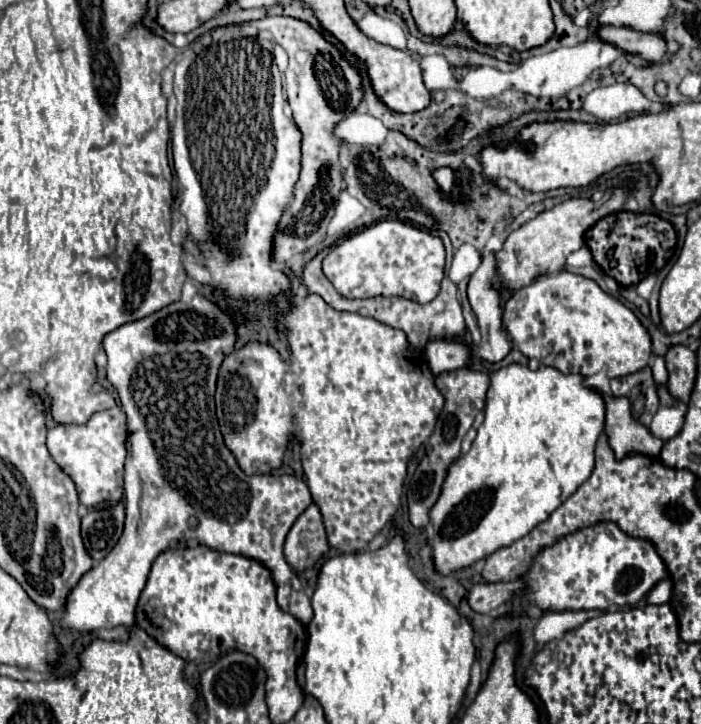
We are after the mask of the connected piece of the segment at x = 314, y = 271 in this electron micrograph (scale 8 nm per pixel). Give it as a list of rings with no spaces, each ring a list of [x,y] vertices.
[[[318,253],[312,261],[308,261],[304,265],[304,271],[302,271],[302,283],[306,287],[308,293],[316,293],[320,295],[330,307],[334,307],[336,311],[350,311],[350,313],[360,313],[364,317],[372,317],[384,325],[390,325],[396,329],[402,329],[406,335],[408,335],[408,341],[412,345],[416,345],[416,349],[422,349],[430,339],[434,337],[440,337],[440,339],[452,339],[452,337],[458,337],[466,331],[466,325],[464,325],[464,317],[462,317],[462,307],[456,299],[456,285],[448,279],[448,275],[442,279],[442,289],[438,293],[436,299],[432,299],[430,303],[426,305],[420,305],[416,301],[410,301],[410,299],[402,299],[402,297],[372,297],[372,299],[346,299],[342,297],[334,287],[332,283],[324,277],[322,269],[320,269],[320,261],[322,261],[322,253]]]

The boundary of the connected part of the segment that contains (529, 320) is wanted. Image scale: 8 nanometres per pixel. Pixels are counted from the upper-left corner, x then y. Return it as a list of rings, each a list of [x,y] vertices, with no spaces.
[[[560,271],[554,275],[538,275],[530,285],[518,289],[506,303],[502,315],[502,329],[508,333],[512,347],[528,359],[538,359],[546,367],[554,367],[562,373],[576,373],[590,377],[604,369],[608,379],[630,375],[648,365],[652,349],[650,335],[638,321],[638,317],[612,295],[604,293],[596,281],[582,275]]]

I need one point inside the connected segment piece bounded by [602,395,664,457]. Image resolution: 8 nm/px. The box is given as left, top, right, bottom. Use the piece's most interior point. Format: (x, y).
(627, 435)

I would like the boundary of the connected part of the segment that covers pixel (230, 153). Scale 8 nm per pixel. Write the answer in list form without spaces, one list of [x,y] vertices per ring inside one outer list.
[[[240,23],[240,25],[228,25],[228,27],[216,27],[190,43],[190,47],[184,51],[184,55],[176,63],[176,75],[174,75],[174,95],[178,99],[176,103],[176,125],[172,129],[172,151],[174,151],[174,171],[182,183],[182,203],[180,213],[186,215],[190,237],[198,243],[204,241],[204,259],[206,267],[212,273],[212,285],[222,291],[228,297],[244,297],[244,299],[268,299],[274,293],[288,291],[288,277],[282,271],[276,271],[270,267],[270,249],[272,249],[272,233],[276,231],[276,221],[280,219],[280,213],[292,199],[292,189],[300,173],[300,131],[296,125],[292,125],[292,119],[284,115],[284,95],[282,95],[282,73],[278,71],[272,55],[272,39],[270,35],[262,35],[252,23]]]

